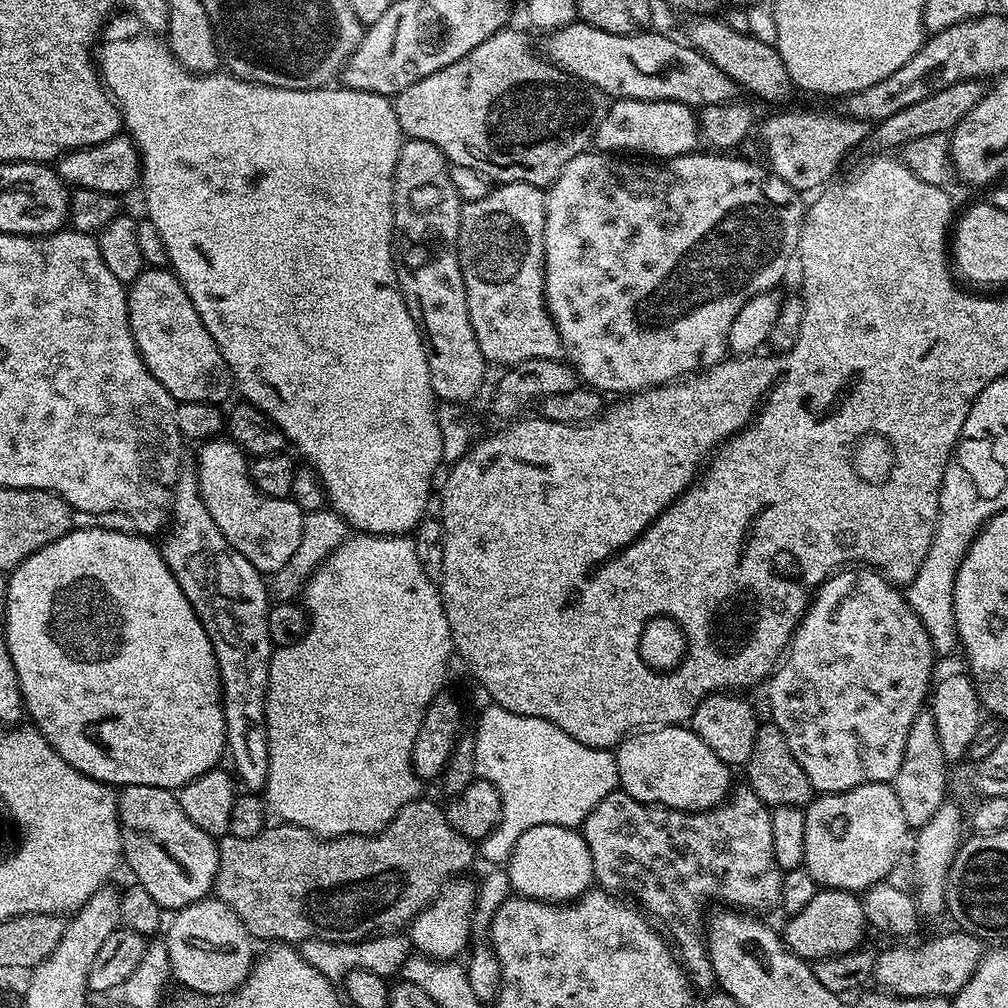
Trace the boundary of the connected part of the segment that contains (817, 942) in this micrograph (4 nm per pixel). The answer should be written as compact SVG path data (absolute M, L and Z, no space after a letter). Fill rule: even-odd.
M840 888L818 890L813 900L798 914L787 917L788 925L782 928L784 945L801 960L815 962L827 956L841 956L855 952L864 940L864 906L855 892L844 892Z

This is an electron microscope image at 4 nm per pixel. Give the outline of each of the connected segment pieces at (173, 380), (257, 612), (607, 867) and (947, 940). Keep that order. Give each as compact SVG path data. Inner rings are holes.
M145 267L144 272L127 289L127 294L134 342L150 374L154 374L154 378L158 378L158 382L162 382L162 386L166 386L168 393L178 402L223 405L223 400L234 392L232 371L228 369L228 363L222 358L214 338L210 338L210 330L206 330L198 310L194 310L194 302L190 302L190 294L186 294L175 271Z
M181 471L176 479L170 532L171 528L172 536L163 537L164 561L178 586L182 586L182 594L186 594L190 606L194 606L194 614L198 614L216 655L224 699L226 756L232 759L230 768L235 779L243 787L245 784L249 793L256 794L263 789L270 770L266 730L266 694L274 651L272 630L268 626L270 588L261 572L222 538L218 522L210 518L210 510L202 502L195 471Z
M740 786L733 787L727 800L723 800L716 808L707 808L705 812L683 812L677 808L661 808L659 804L643 804L634 798L630 798L623 790L617 790L610 793L606 798L602 798L602 802L598 802L598 806L594 806L594 810L590 810L590 814L584 819L582 831L586 846L590 846L590 858L594 862L592 874L595 883L606 892L623 894L625 897L635 901L663 929L667 939L674 945L674 951L680 963L683 964L684 972L688 975L688 980L691 982L693 989L700 990L700 988L704 988L703 990L708 990L716 984L716 975L708 957L706 911L704 912L704 907L711 900L717 900L715 903L720 906L743 910L749 914L764 914L767 908L773 907L775 909L780 903L784 872L774 858L774 830L770 828L771 821L772 813L768 805L764 804L762 798L758 798L758 794L754 794L754 790L747 786L741 786L741 788Z
M951 930L945 936L928 940L921 948L888 948L876 956L874 980L881 989L893 992L896 996L946 996L953 997L966 986L968 979L974 974L978 962L984 957L986 948L982 946L981 937L972 936L969 932Z

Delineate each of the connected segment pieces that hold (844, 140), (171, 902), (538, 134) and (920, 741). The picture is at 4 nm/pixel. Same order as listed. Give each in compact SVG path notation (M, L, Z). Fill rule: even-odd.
M780 112L777 116L770 117L761 128L759 125L758 136L760 132L761 138L764 139L764 152L768 155L767 167L775 172L778 178L782 178L782 182L786 182L801 194L807 194L811 188L823 189L833 179L831 176L843 162L844 155L859 144L861 147L867 141L869 131L869 121L853 120L847 114L835 116L832 112Z
M126 784L119 789L116 797L116 809L120 815L120 837L122 838L123 863L133 872L135 883L142 887L158 902L162 910L179 910L194 902L205 899L213 891L218 870L217 841L207 836L182 811L180 797L173 789L158 786L138 786Z
M512 26L501 28L499 32L486 38L486 42L482 42L482 46L474 46L474 50L470 50L470 54L458 58L458 62L450 62L450 66L414 82L414 86L406 86L406 90L402 90L394 97L394 107L401 133L407 139L430 142L434 146L438 146L438 150L442 150L449 165L470 166L470 170L478 170L488 177L489 181L500 184L533 184L536 188L547 189L549 184L556 181L558 174L562 174L562 170L566 170L566 162L570 162L570 158L578 158L578 154L587 152L593 147L596 131L598 126L602 126L602 118L606 118L610 100L602 90L598 90L593 84L587 84L574 78L569 72L562 71L557 64L549 62L543 55L540 56L536 56L526 33L515 32Z
M922 710L910 722L910 734L906 734L906 754L902 754L902 766L894 787L898 794L898 803L902 805L902 815L906 817L909 829L918 830L938 814L938 806L948 799L948 769L950 763L942 752L938 742L937 723L931 710Z

